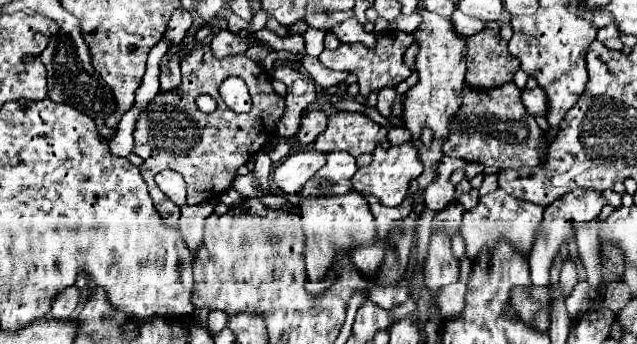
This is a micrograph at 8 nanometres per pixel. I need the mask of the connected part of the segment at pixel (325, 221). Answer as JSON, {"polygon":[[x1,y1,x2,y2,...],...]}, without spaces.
{"polygon":[[355,190,341,196,301,196,299,198,301,226,305,234,305,264,311,282,325,278,333,256,341,248,355,248,375,240,375,218,369,204]]}

